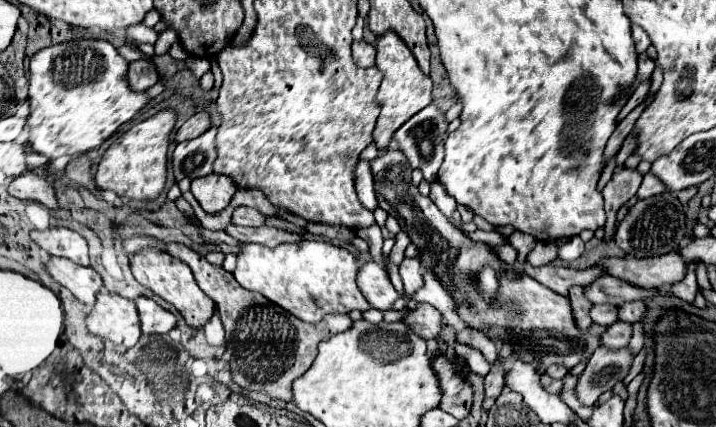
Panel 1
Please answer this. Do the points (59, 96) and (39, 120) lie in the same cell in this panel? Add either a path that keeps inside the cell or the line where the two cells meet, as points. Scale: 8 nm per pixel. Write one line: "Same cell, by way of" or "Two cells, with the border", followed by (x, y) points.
Same cell, by way of (49, 109)

